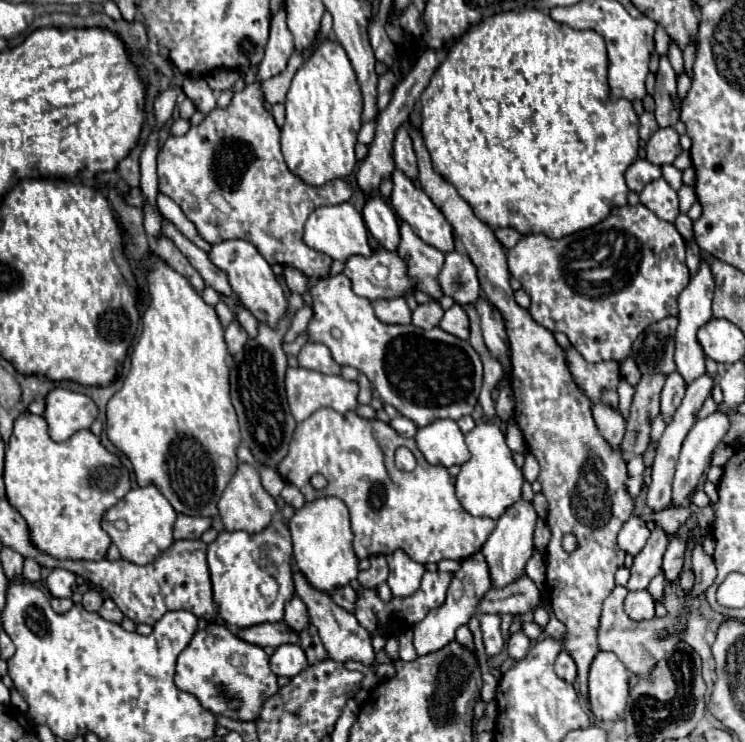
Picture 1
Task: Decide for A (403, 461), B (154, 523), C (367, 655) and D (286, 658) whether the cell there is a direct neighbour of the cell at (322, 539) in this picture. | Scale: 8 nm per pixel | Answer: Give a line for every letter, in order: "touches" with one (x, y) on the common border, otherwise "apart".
A: apart
B: apart
C: touches (309, 583)
D: apart

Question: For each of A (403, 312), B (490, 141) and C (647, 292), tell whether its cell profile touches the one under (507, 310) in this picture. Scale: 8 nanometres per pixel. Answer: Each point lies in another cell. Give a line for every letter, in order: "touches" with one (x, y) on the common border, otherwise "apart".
A: apart
B: touches (451, 184)
C: touches (539, 323)

